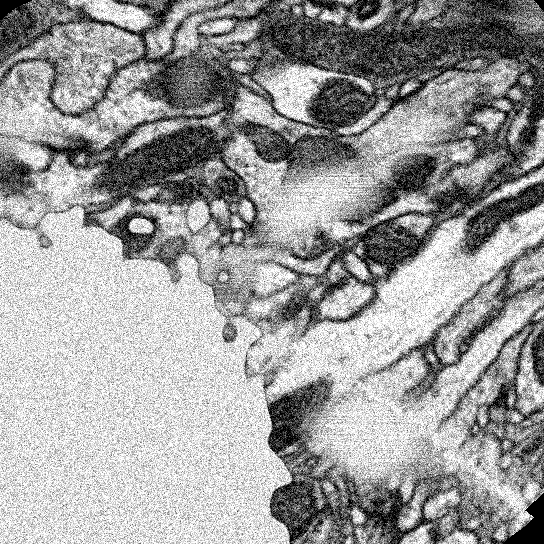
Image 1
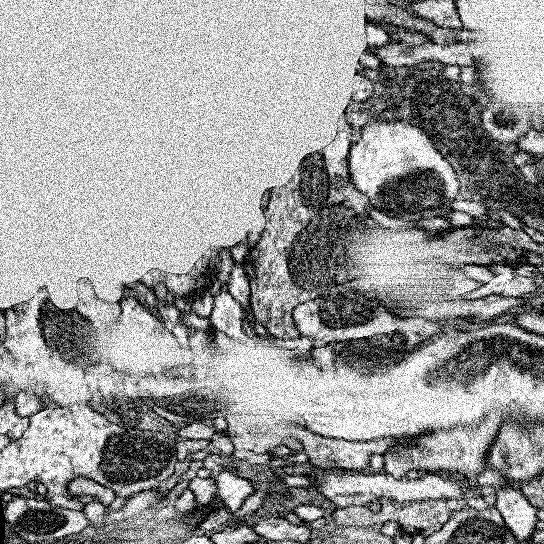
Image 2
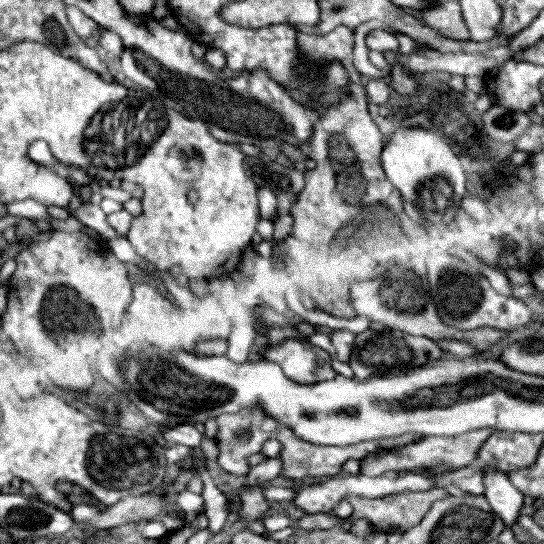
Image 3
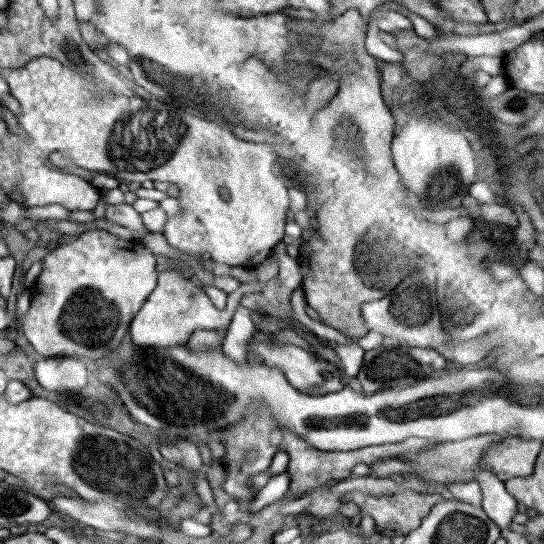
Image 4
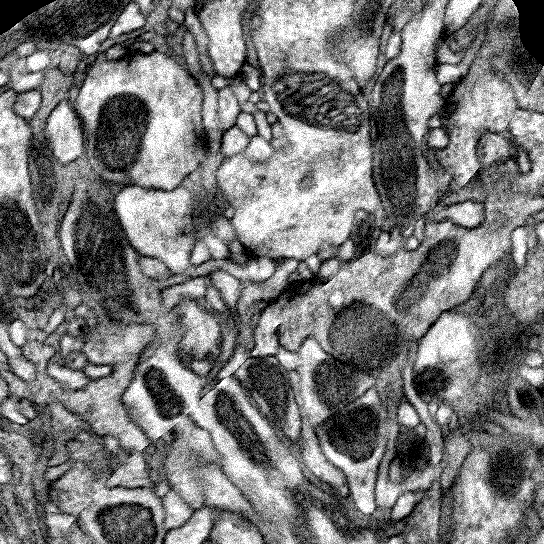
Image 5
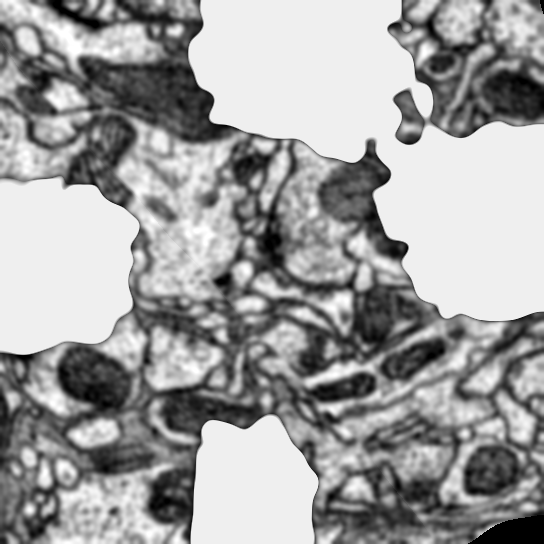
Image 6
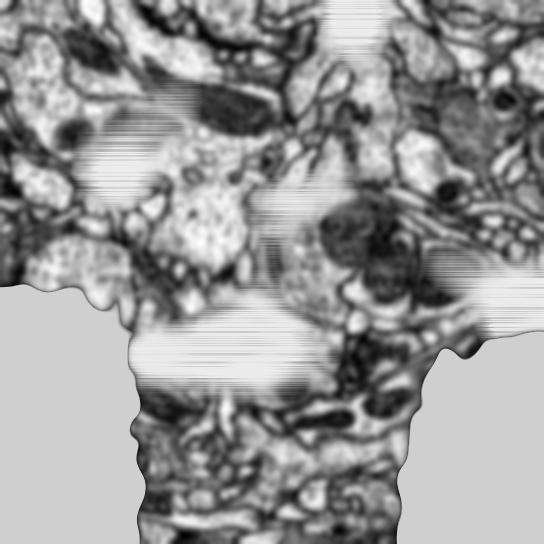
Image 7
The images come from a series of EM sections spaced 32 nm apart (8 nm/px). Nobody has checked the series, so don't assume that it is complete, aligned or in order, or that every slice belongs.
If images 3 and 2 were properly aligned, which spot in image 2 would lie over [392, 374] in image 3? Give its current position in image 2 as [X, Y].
[382, 369]

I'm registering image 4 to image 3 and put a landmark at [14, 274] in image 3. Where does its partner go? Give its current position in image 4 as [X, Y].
[38, 280]

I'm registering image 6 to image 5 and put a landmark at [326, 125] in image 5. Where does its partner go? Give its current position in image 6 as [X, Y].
[116, 160]

